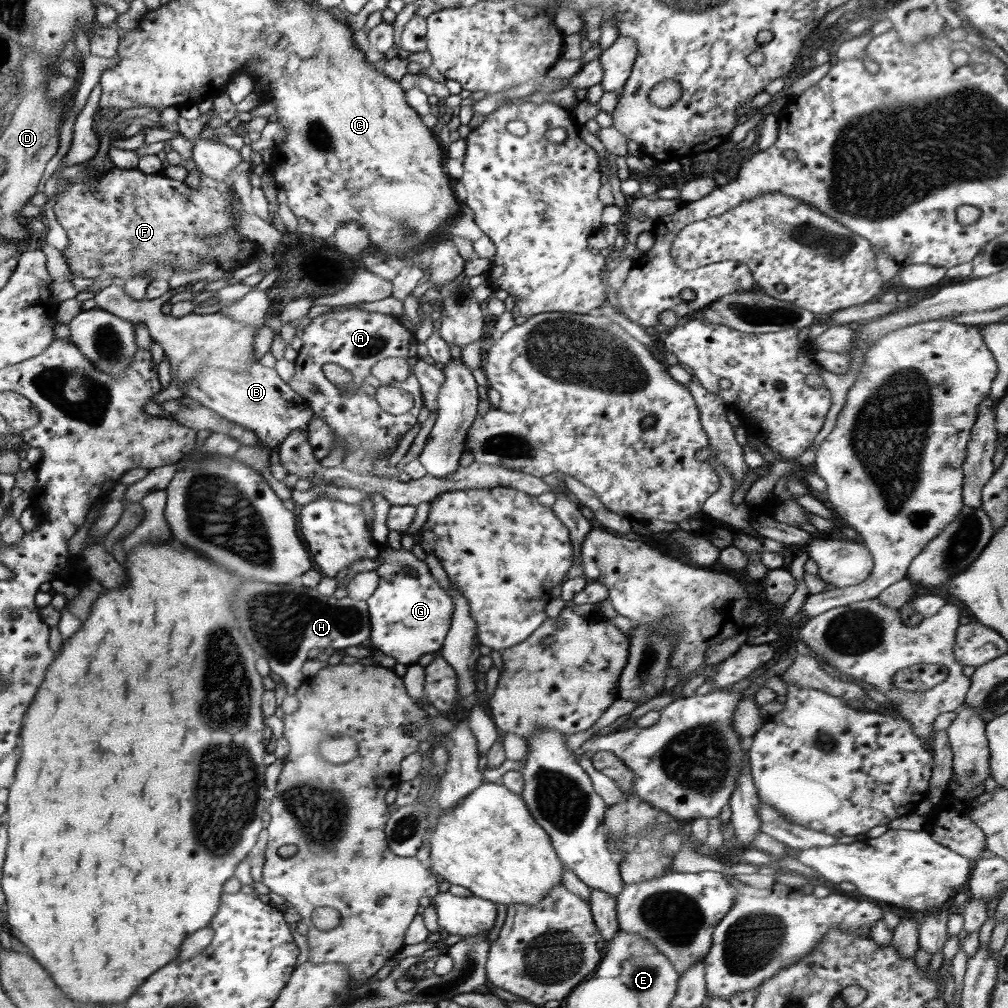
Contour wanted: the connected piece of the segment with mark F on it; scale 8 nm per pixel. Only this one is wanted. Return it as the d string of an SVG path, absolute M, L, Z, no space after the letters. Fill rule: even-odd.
M110 162L100 173L90 173L74 179L59 179L59 186L66 186L54 204L56 220L68 236L68 248L62 252L74 277L98 278L102 274L112 276L123 283L137 274L145 274L151 280L168 276L179 268L204 270L215 266L220 271L234 272L249 261L256 260L258 245L240 236L232 219L232 190L212 178L200 174L200 186L192 190L184 181L172 180L162 173L143 174L137 169L122 169ZM94 186L96 192L92 192Z

